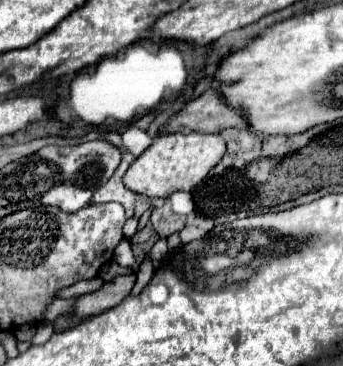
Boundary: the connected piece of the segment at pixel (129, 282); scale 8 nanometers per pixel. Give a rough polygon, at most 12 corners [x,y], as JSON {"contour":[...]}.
{"contour":[[122,275],[80,295],[68,317],[100,315],[122,303],[136,275]]}

